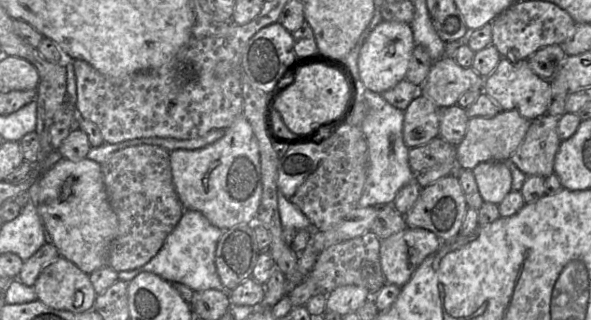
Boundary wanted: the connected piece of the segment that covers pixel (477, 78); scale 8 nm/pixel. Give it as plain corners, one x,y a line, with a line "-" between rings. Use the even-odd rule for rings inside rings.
441,57
434,61
420,93
430,98
439,108
457,105
459,97
468,90
483,90
484,78
471,67
460,66
454,57

